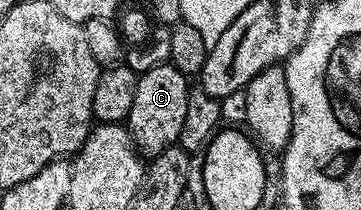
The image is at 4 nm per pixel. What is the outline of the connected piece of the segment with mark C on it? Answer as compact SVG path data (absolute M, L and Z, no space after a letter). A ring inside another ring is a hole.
M172 62L159 64L137 79L133 105L130 106L126 119L126 128L135 147L137 144L142 151L157 154L179 141L182 122L186 122L190 107L188 82L189 77L180 72Z

